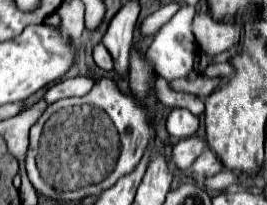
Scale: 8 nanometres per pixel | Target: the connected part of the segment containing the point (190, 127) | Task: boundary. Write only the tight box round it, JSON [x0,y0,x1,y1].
[167,109,199,139]

